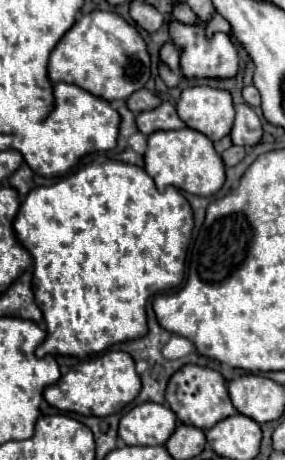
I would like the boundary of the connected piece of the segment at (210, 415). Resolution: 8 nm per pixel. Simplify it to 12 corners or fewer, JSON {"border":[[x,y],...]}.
{"border":[[184,365],[166,405],[204,431],[238,413],[224,377]]}

